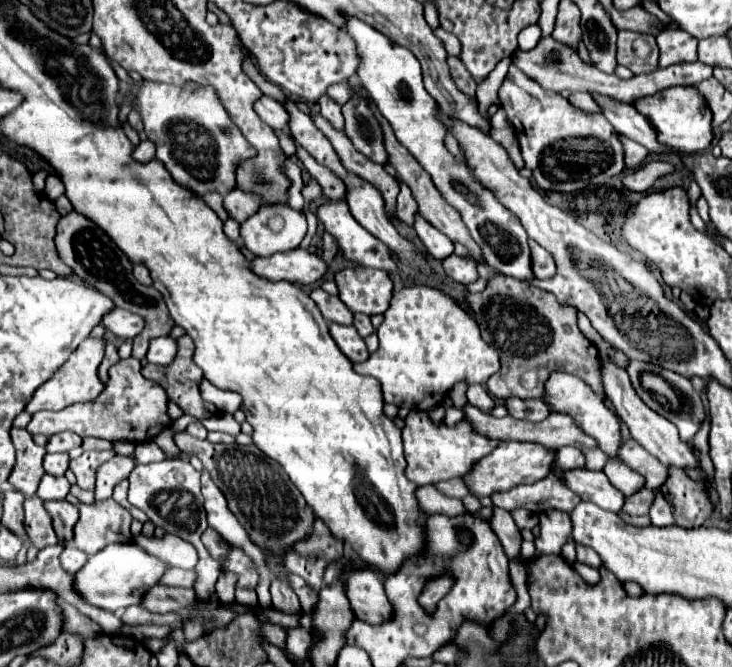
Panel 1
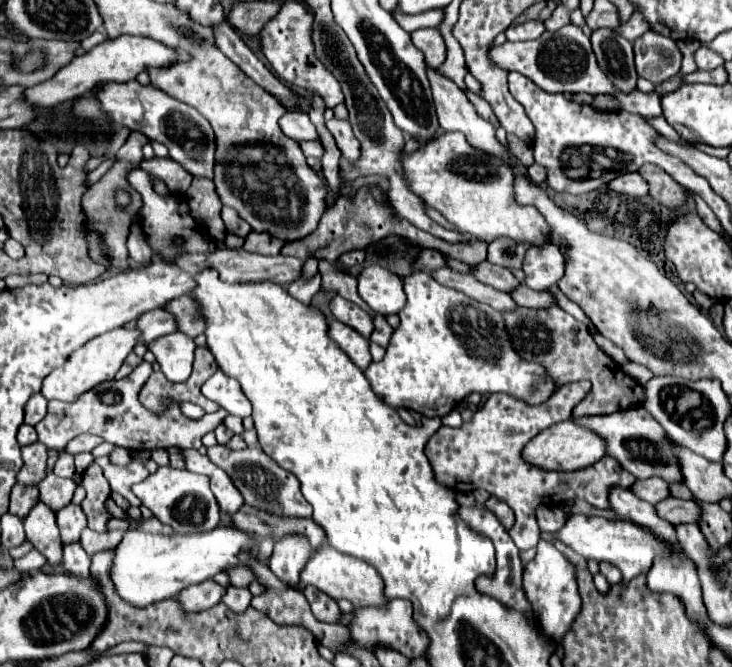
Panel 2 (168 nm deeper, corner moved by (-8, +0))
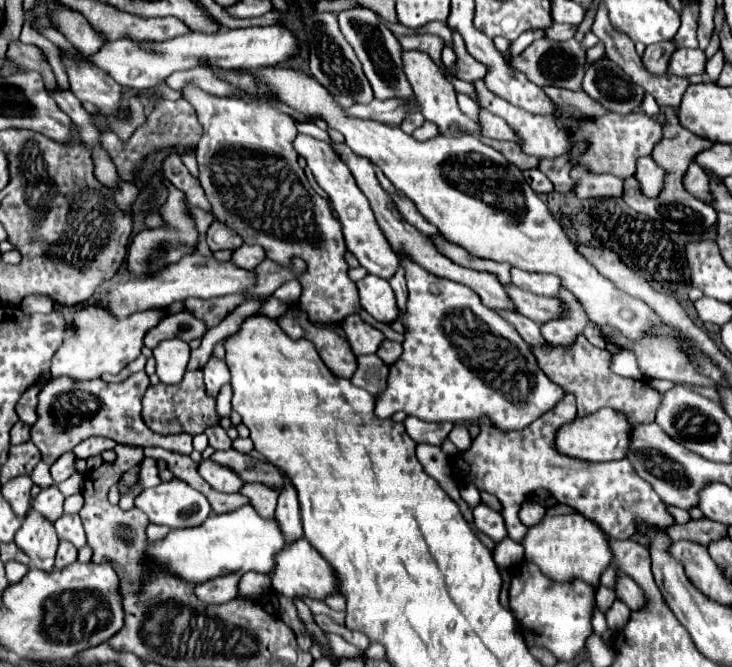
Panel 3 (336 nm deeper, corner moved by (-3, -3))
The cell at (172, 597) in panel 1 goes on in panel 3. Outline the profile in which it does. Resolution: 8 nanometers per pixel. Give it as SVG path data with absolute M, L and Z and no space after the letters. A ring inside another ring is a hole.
M219 576L195 586L195 596L205 604L225 604L237 596L239 576Z

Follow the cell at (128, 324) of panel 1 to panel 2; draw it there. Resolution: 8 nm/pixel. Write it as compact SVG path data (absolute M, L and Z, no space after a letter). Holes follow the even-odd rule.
M162 307L160 309L152 309L152 311L144 313L144 315L140 315L136 325L142 331L142 339L146 343L150 343L150 341L154 341L154 339L158 339L162 335L178 331L174 315L170 311L166 311L166 309L162 309Z

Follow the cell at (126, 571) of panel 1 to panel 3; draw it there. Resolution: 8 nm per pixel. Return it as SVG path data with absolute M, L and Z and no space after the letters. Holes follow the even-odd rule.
M243 506L229 514L211 514L205 524L197 528L171 530L163 540L149 542L145 548L143 568L147 572L167 572L185 582L203 584L223 574L257 572L271 576L275 570L275 556L285 548L281 530L275 520L263 520L253 506Z

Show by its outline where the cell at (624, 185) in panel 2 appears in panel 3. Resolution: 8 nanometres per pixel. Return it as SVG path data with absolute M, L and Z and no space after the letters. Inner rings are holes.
M573 168L573 178L577 180L575 196L579 198L609 198L623 196L623 178L613 174L591 174L585 168Z

